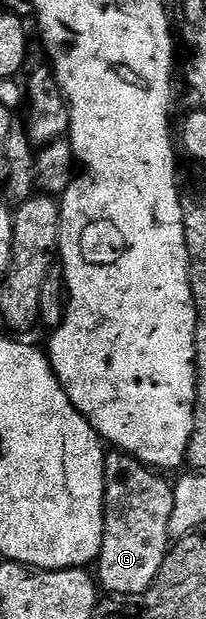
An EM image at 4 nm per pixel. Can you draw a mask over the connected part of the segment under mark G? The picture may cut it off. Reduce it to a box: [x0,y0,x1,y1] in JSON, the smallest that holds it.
[95,449,173,597]

